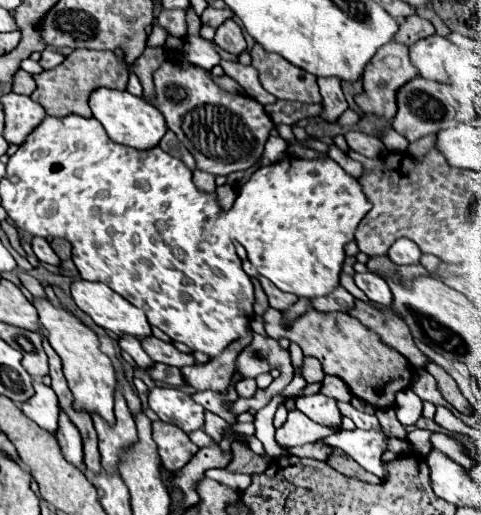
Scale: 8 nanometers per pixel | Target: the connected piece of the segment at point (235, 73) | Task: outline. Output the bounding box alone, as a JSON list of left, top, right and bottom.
[221,62,277,106]

